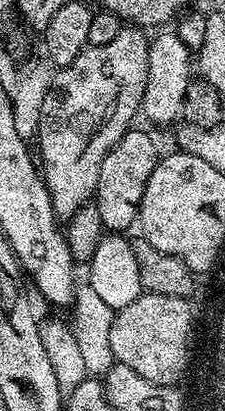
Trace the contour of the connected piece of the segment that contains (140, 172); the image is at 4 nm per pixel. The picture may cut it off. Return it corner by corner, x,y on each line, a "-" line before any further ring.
138,129
127,130
124,137
108,152
108,156
104,156
104,164
100,164
96,205
103,227
110,232
126,232
130,225
133,227
137,223
138,209
144,200
144,188
148,188
148,176
152,176
160,157
157,144
144,131

